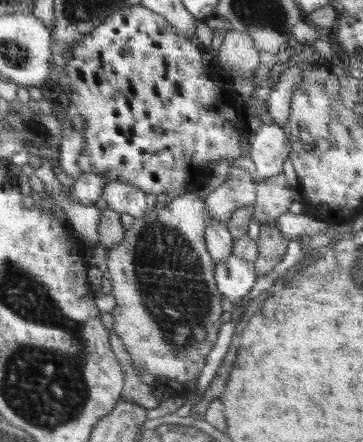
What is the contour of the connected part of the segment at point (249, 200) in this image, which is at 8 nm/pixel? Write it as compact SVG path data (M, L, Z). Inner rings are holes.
M229 167L228 176L206 202L206 217L228 222L239 208L254 204L256 184L252 176L242 168Z

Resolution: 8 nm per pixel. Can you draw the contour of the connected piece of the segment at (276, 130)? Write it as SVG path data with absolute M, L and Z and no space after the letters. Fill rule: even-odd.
M262 125L250 138L250 156L256 165L256 182L282 173L285 158L292 148L285 127Z

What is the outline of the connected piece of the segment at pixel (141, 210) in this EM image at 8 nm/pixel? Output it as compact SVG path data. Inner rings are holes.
M128 181L108 182L103 193L103 199L109 208L118 214L126 213L133 217L144 216L150 203L150 198L145 191Z

